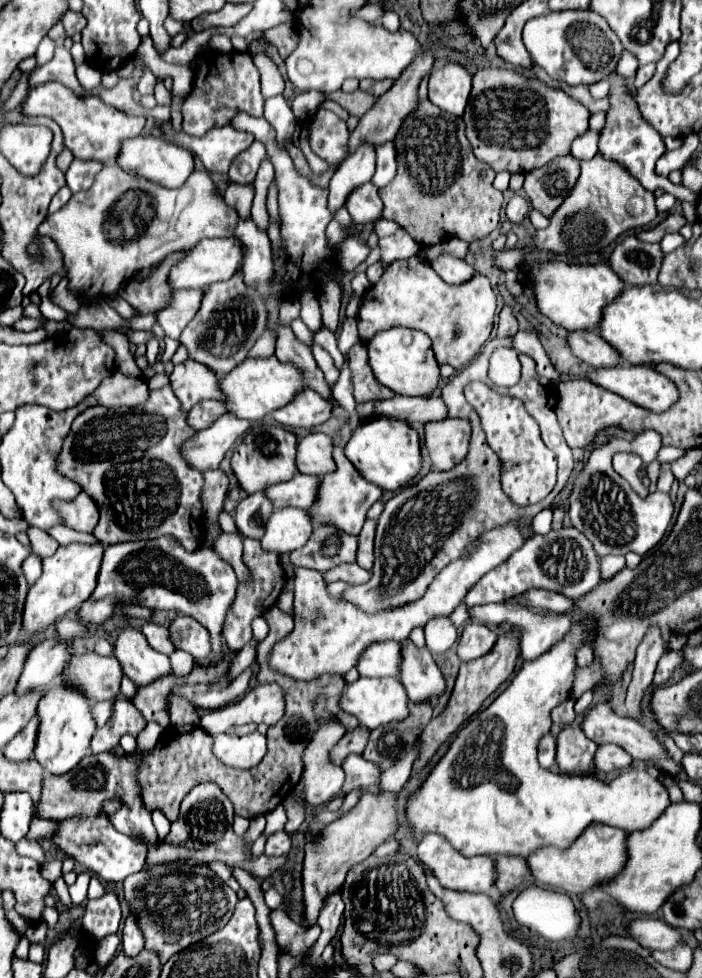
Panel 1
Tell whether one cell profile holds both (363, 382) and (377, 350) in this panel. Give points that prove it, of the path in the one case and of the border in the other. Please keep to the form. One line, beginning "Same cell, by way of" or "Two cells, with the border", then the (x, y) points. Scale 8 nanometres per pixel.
Two cells, with the border (366, 345), (368, 364), (376, 380), (392, 390), (392, 392), (395, 392), (395, 394)

